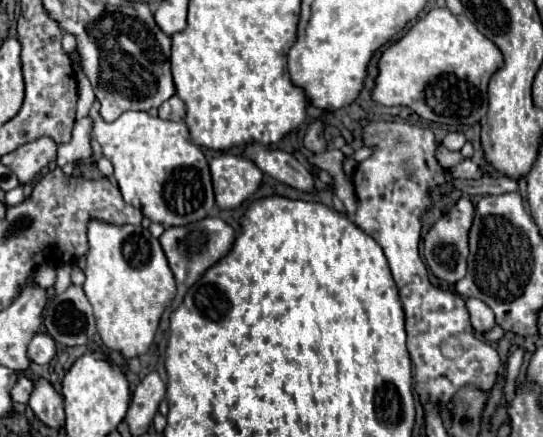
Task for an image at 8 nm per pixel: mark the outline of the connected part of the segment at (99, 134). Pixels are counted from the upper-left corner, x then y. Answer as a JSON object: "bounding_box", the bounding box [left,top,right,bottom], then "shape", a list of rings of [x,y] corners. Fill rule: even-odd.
{"bounding_box":[89,99,215,227],"shape":[[[96,99],[91,107],[89,115],[93,117],[93,135],[103,147],[103,157],[107,157],[115,167],[115,179],[119,183],[119,189],[123,193],[123,199],[139,209],[147,219],[153,223],[161,223],[163,227],[173,225],[187,225],[191,221],[199,221],[207,217],[215,207],[213,187],[211,187],[211,173],[207,159],[203,151],[191,143],[187,125],[183,121],[165,121],[159,117],[151,117],[143,111],[127,111],[117,121],[103,121],[99,117],[99,101]]]}

